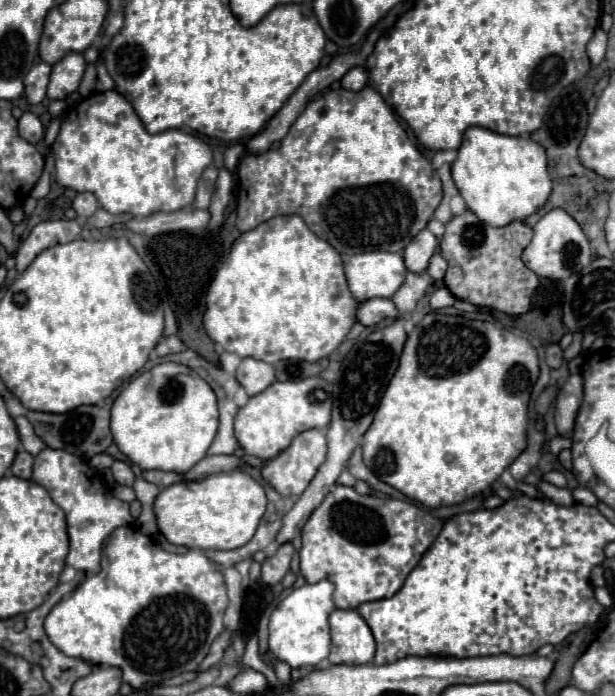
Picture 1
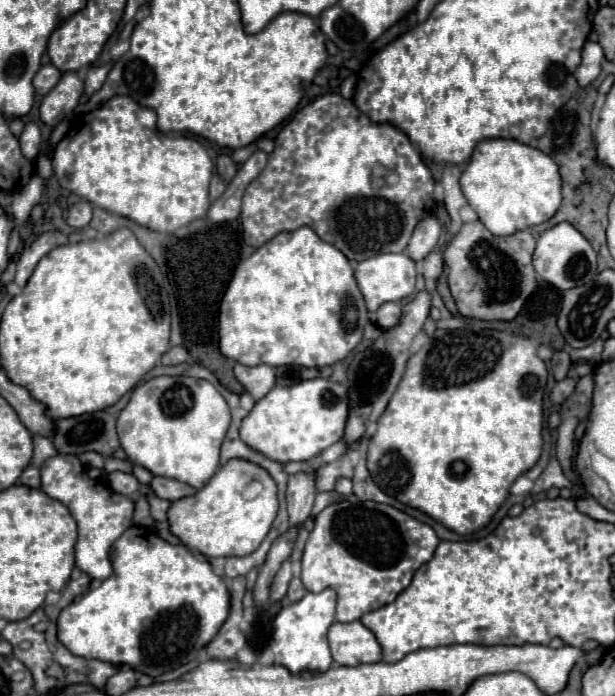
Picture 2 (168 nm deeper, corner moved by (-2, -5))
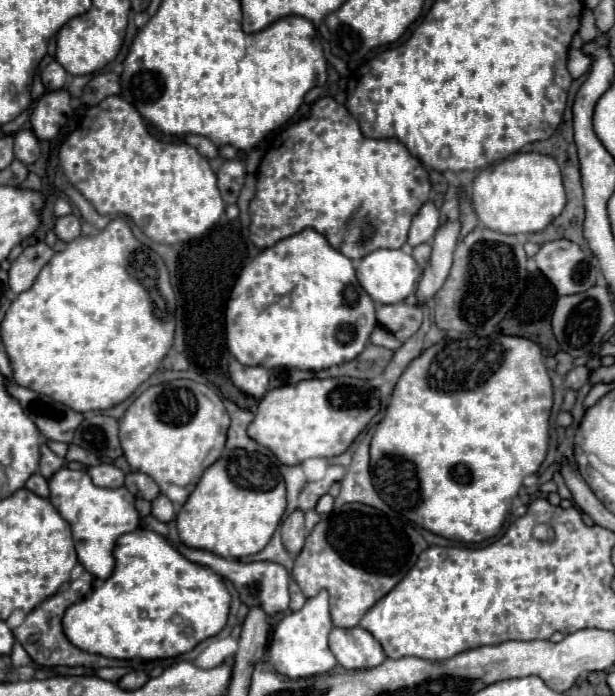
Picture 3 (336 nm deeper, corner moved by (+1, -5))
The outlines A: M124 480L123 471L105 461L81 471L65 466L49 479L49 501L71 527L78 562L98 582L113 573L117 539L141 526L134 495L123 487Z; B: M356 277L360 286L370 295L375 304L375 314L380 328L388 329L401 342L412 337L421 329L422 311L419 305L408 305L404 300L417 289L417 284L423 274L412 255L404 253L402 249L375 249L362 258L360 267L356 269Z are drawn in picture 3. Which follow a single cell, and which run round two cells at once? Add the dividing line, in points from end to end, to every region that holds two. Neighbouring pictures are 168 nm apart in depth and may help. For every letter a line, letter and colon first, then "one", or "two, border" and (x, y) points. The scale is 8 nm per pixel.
A: two, border (82, 470), (98, 486), (109, 488), (122, 487)
B: two, border (403, 302), (377, 304), (375, 306)

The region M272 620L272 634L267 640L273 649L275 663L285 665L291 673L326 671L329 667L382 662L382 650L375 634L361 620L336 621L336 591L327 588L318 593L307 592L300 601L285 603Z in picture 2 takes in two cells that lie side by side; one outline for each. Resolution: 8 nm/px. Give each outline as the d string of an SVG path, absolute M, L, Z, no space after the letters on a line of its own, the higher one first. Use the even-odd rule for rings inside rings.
M327 588L318 593L307 592L300 601L285 603L274 618L271 641L267 640L267 643L273 649L277 665L285 665L291 673L326 671L334 665L328 632L336 622L336 591Z
M361 620L334 622L329 627L328 641L336 665L354 667L382 662L382 650L375 634Z

